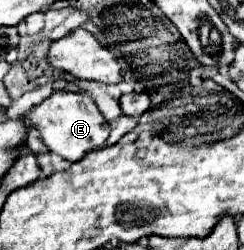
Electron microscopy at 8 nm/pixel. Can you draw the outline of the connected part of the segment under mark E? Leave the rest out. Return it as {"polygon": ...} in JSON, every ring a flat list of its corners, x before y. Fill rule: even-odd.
{"polygon":[[54,91,46,101,36,105,28,117,28,127,34,127,40,131,40,137,44,145,52,151,68,159,70,163,80,161,86,153,102,149,106,145,106,139,110,135,110,125,98,111,96,103,88,93,66,93,66,91]]}

